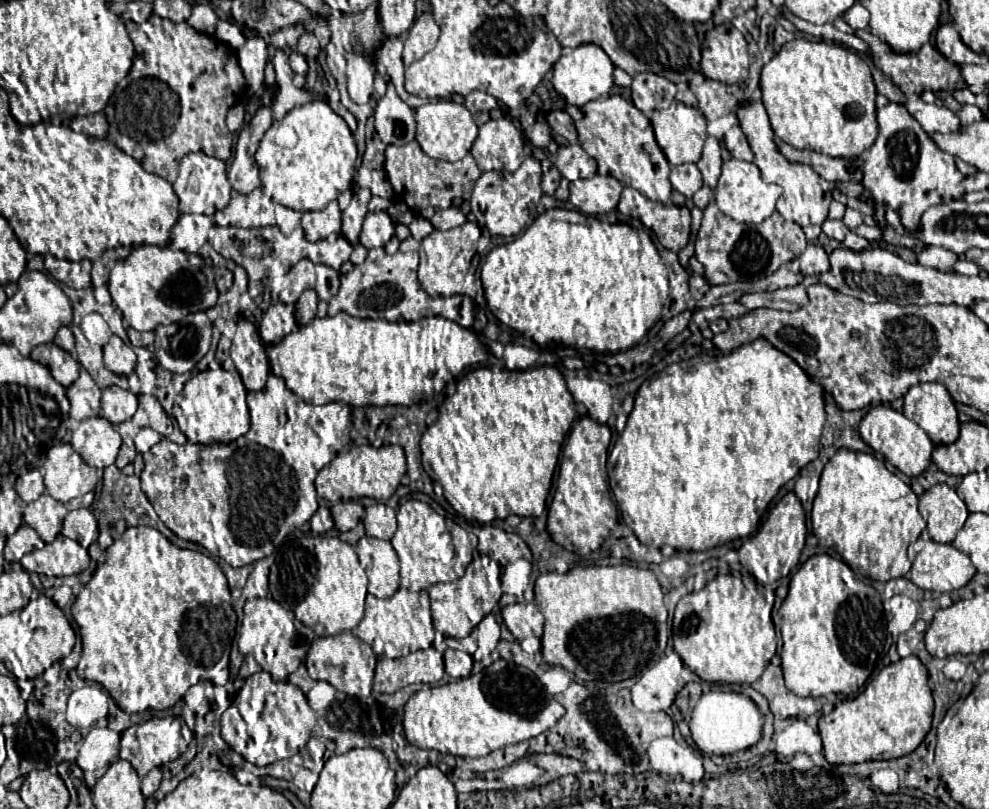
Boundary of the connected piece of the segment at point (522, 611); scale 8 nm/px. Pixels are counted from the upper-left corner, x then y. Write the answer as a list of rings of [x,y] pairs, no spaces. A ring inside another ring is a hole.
[[[509,604],[503,608],[503,624],[511,630],[517,642],[527,636],[541,638],[545,628],[545,616],[537,604]]]

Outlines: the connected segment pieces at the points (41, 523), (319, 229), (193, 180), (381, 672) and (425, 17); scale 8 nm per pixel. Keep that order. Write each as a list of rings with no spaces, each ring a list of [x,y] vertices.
[[[43,494],[35,502],[23,506],[23,522],[31,526],[45,542],[53,542],[59,536],[65,514],[67,508],[49,494]]]
[[[331,202],[325,210],[319,210],[319,212],[303,212],[301,230],[305,232],[305,238],[311,242],[329,238],[331,234],[339,234],[341,232],[341,210],[337,202]]]
[[[191,152],[181,158],[173,188],[175,188],[175,194],[179,196],[181,212],[195,212],[195,214],[211,216],[215,210],[225,208],[231,200],[231,186],[227,182],[225,164],[203,152]]]
[[[435,648],[419,650],[403,658],[381,658],[375,668],[373,692],[395,694],[409,684],[435,684],[445,678],[443,654]]]
[[[421,14],[405,38],[405,50],[403,50],[403,62],[411,64],[413,60],[419,60],[423,54],[435,48],[439,40],[439,26],[435,24],[431,14]]]

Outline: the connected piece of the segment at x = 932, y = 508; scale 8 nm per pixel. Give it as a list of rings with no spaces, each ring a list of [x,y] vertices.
[[[935,484],[919,496],[919,510],[925,514],[927,532],[935,542],[951,544],[963,528],[969,510],[957,492],[947,484]]]

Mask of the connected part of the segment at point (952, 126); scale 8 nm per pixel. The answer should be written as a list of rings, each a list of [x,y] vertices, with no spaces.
[[[909,96],[905,106],[907,106],[907,112],[929,134],[951,134],[951,132],[959,132],[961,130],[959,116],[955,112],[947,110],[945,106],[925,104],[919,96]]]

